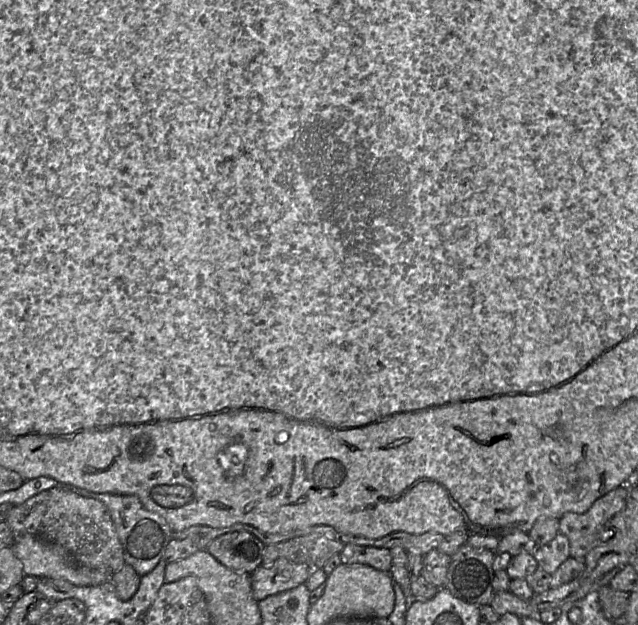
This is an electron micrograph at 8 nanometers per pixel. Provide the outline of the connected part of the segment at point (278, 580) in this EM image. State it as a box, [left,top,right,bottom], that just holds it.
[251,558,313,602]

